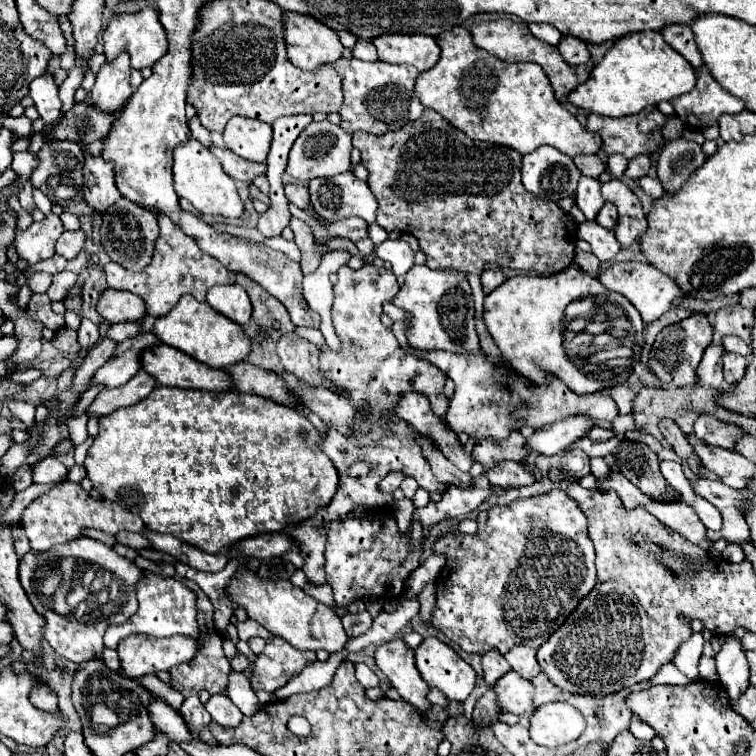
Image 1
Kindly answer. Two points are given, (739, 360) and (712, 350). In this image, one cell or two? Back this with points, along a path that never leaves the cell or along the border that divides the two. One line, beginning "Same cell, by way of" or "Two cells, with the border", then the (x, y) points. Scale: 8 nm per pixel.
Two cells, with the border (726, 352), (722, 358), (722, 368), (724, 371), (725, 381), (727, 381), (728, 383), (734, 383)

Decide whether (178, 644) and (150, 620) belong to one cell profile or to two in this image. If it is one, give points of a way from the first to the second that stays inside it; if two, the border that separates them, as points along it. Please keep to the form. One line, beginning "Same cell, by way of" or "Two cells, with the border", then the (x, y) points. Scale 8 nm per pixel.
Two cells, with the border (117, 650), (119, 643), (122, 643), (123, 639), (136, 634), (152, 635), (158, 638), (183, 634), (199, 639)

